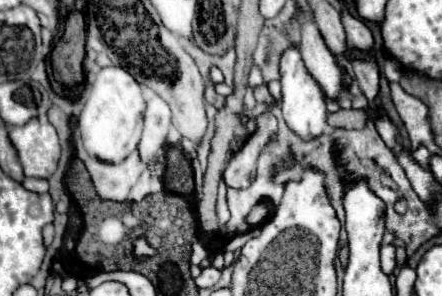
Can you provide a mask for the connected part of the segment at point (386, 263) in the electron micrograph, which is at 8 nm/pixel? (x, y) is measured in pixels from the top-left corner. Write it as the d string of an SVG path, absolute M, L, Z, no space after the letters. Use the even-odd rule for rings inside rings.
M393 244L381 246L381 268L383 268L383 272L389 276L389 274L393 274L395 266L397 266L397 260L395 260L395 246L393 246Z

